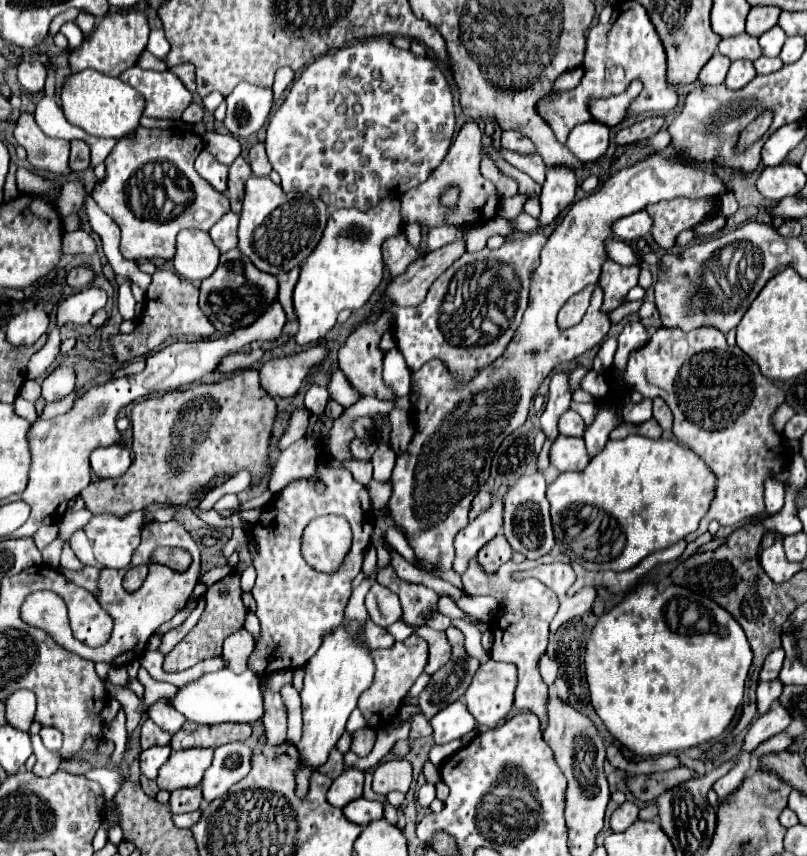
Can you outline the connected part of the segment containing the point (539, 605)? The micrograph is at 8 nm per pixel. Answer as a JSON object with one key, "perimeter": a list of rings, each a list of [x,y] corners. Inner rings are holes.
{"perimeter":[[[476,558],[468,562],[466,572],[462,574],[462,584],[468,596],[494,596],[498,600],[500,612],[496,614],[494,622],[500,628],[502,636],[494,636],[494,648],[490,656],[494,660],[502,662],[512,662],[518,668],[518,688],[516,688],[516,700],[514,706],[518,710],[530,710],[538,714],[542,728],[546,724],[546,684],[540,676],[538,662],[540,656],[546,652],[548,646],[548,624],[552,622],[554,614],[558,612],[558,596],[544,586],[536,578],[528,578],[522,582],[514,582],[510,578],[512,570],[520,570],[516,562],[506,562],[502,564],[496,572],[484,572],[484,568],[478,564]]]}

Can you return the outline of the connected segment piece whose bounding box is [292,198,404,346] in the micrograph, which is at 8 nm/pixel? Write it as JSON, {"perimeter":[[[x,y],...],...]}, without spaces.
{"perimeter":[[[384,198],[380,200],[380,204],[366,212],[352,208],[336,210],[330,216],[320,244],[302,264],[300,278],[292,294],[294,314],[298,322],[298,330],[294,334],[296,344],[316,344],[336,324],[336,316],[340,310],[356,310],[358,306],[364,306],[368,302],[384,274],[380,246],[388,236],[400,232],[402,224],[404,222],[400,216],[398,198]]]}

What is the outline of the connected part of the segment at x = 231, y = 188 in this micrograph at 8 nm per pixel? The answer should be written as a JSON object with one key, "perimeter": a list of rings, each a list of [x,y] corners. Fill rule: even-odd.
{"perimeter":[[[238,156],[232,164],[230,164],[230,174],[228,174],[228,190],[226,190],[226,196],[230,198],[230,204],[232,204],[232,212],[240,214],[242,210],[242,200],[244,200],[244,186],[246,186],[246,180],[252,176],[250,172],[250,166],[248,162]]]}

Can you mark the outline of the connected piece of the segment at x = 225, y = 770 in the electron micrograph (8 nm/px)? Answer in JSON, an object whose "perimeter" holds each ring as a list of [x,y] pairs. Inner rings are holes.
{"perimeter":[[[230,742],[214,750],[212,766],[202,778],[202,796],[206,802],[224,796],[230,786],[250,772],[250,752],[252,748],[244,742]]]}

